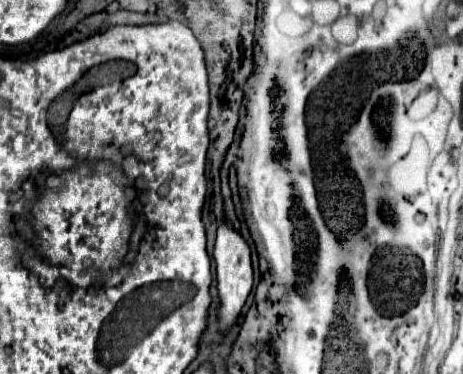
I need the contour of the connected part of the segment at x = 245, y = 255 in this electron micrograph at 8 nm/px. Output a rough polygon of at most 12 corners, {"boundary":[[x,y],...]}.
{"boundary":[[217,229],[219,321],[229,329],[253,289],[251,247]]}

